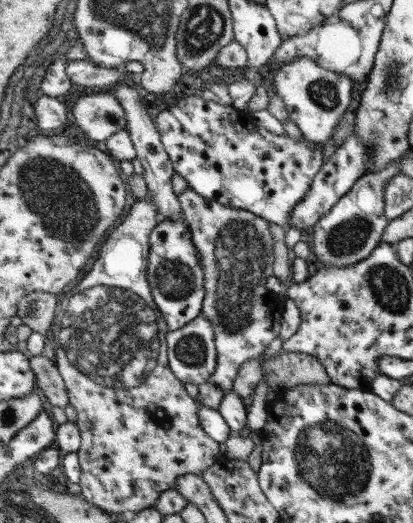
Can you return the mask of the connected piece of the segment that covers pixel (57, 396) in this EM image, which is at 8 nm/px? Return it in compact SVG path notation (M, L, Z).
M43 355L31 356L32 369L36 373L37 386L43 391L45 398L52 406L64 408L70 404L64 378L56 365L55 359Z

